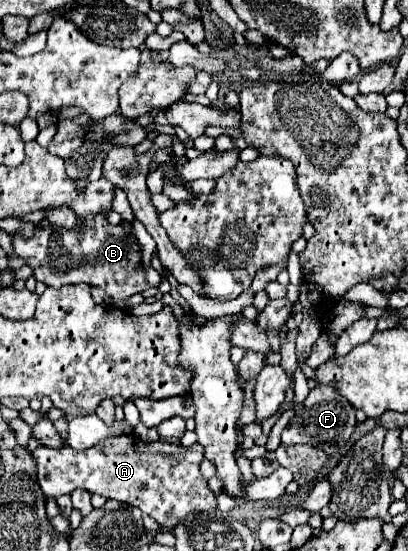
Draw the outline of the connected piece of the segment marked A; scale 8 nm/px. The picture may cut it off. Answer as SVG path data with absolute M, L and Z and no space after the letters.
M123 435L111 437L111 441L103 441L85 451L75 451L69 445L61 449L37 447L33 457L39 461L39 485L45 497L59 497L81 487L89 493L139 507L167 531L189 513L217 511L215 495L199 473L203 449L199 449L197 443L185 449L177 443L143 443L133 435Z

